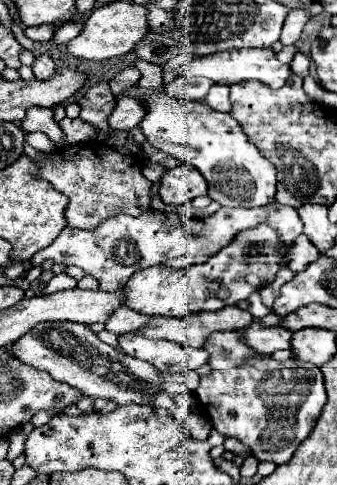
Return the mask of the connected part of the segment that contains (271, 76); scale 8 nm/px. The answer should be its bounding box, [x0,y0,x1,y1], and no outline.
[175,48,291,88]

